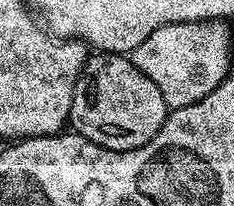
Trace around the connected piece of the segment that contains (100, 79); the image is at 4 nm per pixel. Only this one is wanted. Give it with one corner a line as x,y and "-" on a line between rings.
91,54
88,55
86,66
79,71
77,86
73,90
73,106
71,107
70,127
80,136
89,138
102,148
128,152
137,146
145,146
161,130
168,114
165,98
161,98
161,90
157,90
156,84
137,66
130,58
123,54

